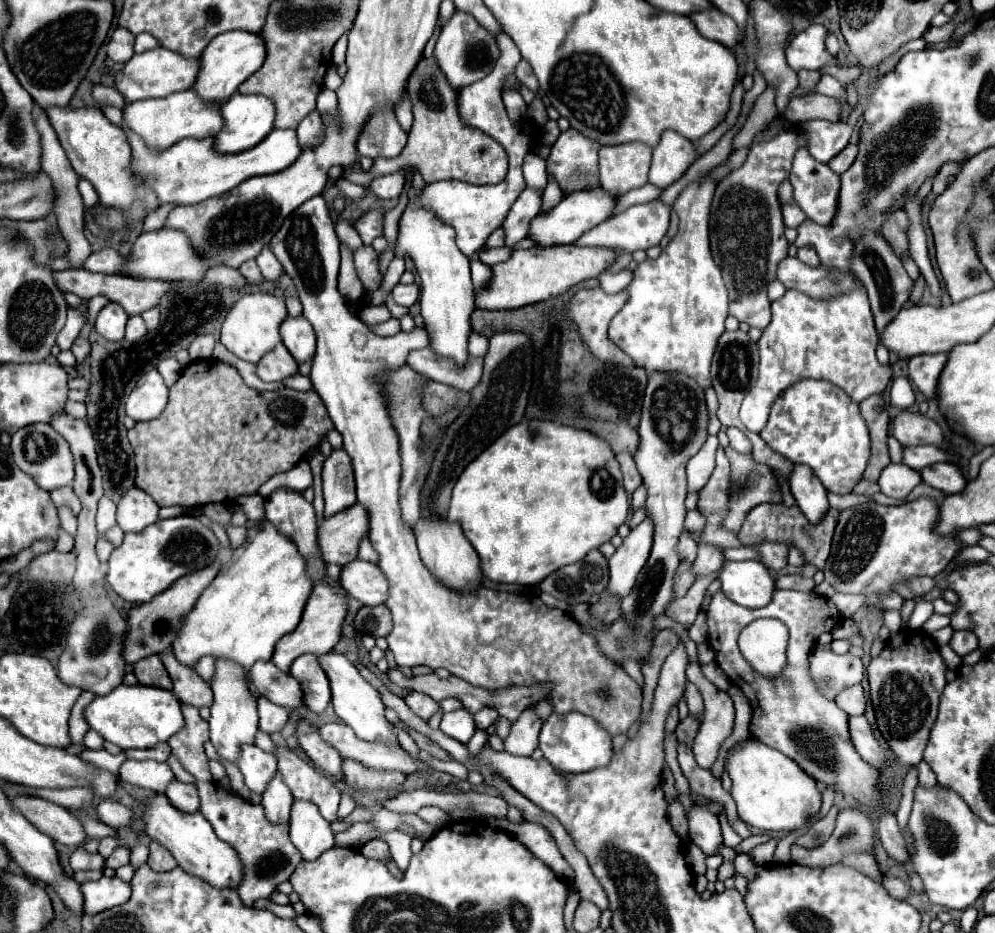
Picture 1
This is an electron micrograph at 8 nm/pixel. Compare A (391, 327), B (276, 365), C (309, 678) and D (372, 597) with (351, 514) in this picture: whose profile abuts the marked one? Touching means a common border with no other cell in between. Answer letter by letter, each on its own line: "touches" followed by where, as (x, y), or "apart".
A: apart
B: apart
C: apart
D: touches (349, 561)

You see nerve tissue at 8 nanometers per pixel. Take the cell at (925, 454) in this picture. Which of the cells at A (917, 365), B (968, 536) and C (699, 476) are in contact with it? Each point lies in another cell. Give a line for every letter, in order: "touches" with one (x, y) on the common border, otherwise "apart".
A: apart
B: apart
C: apart

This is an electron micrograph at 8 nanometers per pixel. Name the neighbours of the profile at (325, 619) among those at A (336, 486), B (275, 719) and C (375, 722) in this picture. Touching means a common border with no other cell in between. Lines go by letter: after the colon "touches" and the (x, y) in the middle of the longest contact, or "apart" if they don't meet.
A: apart
B: apart
C: touches (324, 653)

